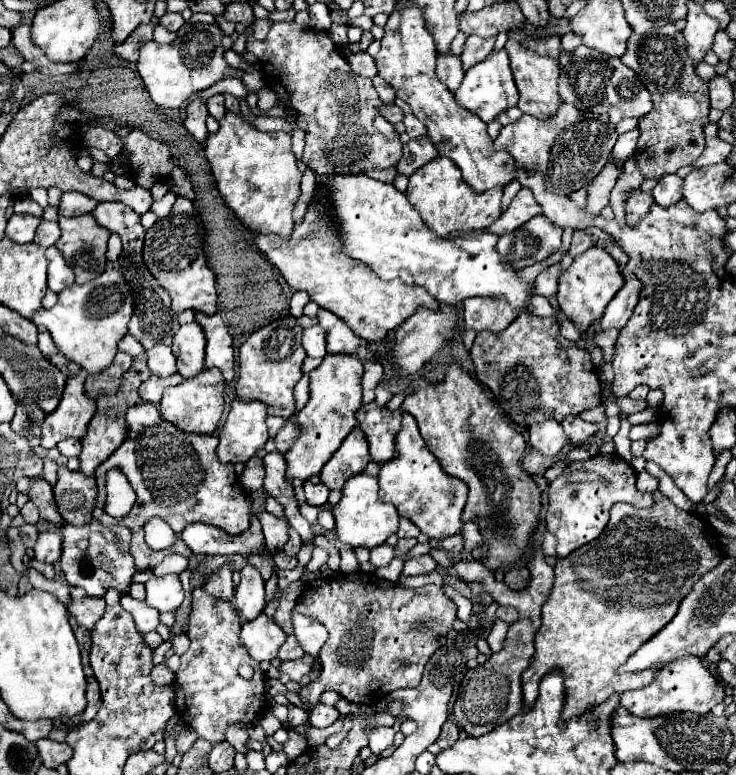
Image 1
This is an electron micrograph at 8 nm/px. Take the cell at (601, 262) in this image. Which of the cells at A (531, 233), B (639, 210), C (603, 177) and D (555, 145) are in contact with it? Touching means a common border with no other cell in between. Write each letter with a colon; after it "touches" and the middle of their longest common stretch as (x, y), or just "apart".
A: apart
B: apart
C: apart
D: apart

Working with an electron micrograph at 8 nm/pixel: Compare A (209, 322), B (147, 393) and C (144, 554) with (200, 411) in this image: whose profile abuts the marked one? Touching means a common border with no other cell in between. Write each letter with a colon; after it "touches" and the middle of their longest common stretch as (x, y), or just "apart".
A: touches (219, 370)
B: touches (166, 388)
C: touches (178, 426)

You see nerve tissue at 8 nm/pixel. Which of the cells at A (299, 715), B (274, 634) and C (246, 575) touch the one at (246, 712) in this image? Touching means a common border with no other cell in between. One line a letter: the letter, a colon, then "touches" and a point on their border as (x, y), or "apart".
A: apart
B: touches (245, 646)
C: touches (236, 612)

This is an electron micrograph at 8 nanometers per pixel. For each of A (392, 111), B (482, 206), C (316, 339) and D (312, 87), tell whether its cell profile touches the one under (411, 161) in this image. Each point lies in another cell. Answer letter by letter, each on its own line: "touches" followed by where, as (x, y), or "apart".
A: apart
B: touches (423, 164)
C: apart
D: touches (401, 155)

